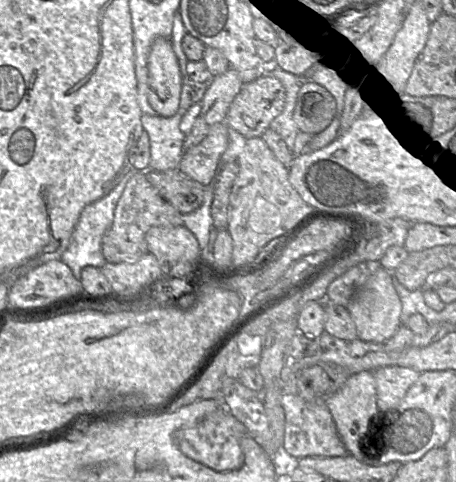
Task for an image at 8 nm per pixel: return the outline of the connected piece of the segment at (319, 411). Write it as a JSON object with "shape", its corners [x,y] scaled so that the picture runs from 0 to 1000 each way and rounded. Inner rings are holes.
{"shape":[[[621,817],[616,842],[623,853],[623,907],[618,932],[636,946],[669,948],[752,948],[759,929],[743,907],[735,876],[711,834],[675,834],[649,817]]]}

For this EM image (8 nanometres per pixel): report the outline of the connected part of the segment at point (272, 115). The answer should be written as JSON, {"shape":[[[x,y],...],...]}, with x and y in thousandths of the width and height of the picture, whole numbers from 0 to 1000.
{"shape":[[[592,156],[533,174],[511,205],[496,241],[500,263],[539,288],[570,284],[625,220],[625,185]]]}

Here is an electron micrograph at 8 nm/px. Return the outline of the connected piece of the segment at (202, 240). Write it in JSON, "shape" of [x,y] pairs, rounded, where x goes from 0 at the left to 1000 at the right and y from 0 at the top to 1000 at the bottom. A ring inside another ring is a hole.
{"shape":[[[471,371],[450,386],[447,417],[441,427],[425,440],[401,444],[401,467],[430,492],[441,521],[452,515],[467,471],[463,423],[469,409],[469,380]]]}

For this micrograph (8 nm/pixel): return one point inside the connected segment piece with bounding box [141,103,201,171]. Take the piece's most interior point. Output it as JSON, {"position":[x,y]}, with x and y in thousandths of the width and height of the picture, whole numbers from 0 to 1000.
{"position":[364,278]}

